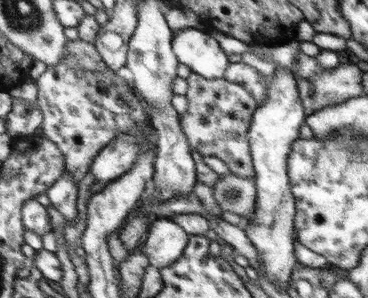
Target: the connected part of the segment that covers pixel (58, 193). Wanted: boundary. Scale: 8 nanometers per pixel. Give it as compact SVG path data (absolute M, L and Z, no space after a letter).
M69 170L65 171L64 176L46 194L51 204L68 219L68 224L72 225L79 219L79 185Z

